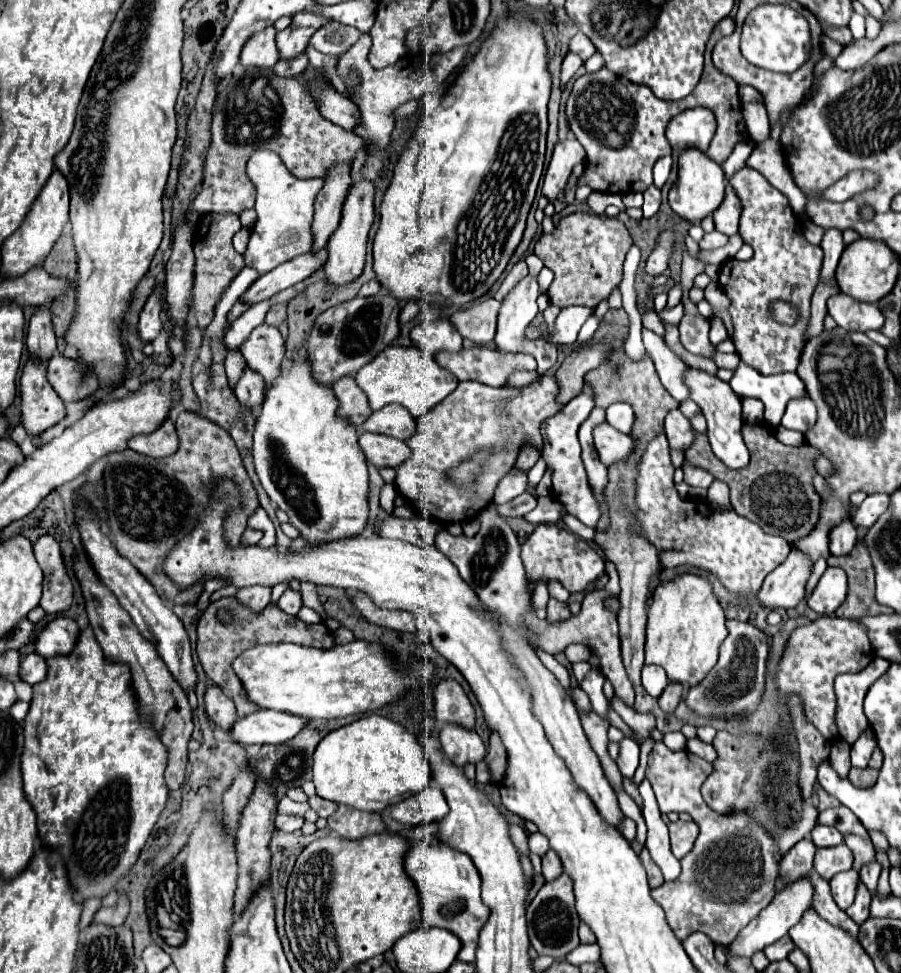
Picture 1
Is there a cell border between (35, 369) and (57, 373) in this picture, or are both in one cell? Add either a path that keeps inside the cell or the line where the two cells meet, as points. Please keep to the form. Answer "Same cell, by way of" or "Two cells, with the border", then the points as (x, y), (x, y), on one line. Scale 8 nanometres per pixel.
Two cells, with the border (47, 362), (48, 382), (50, 382), (52, 388), (54, 388), (55, 390), (55, 393), (58, 394), (58, 396), (62, 399), (62, 402), (64, 404)

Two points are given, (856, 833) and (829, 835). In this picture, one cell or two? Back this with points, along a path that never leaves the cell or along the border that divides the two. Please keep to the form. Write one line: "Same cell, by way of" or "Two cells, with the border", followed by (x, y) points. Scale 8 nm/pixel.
Two cells, with the border (819, 823), (823, 825), (835, 826), (838, 829), (838, 832), (843, 836), (843, 843)

